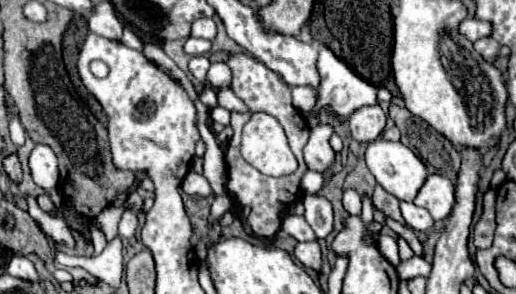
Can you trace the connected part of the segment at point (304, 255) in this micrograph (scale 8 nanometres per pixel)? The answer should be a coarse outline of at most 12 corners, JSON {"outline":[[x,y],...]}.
{"outline":[[317,242],[295,246],[295,256],[305,268],[321,270]]}

